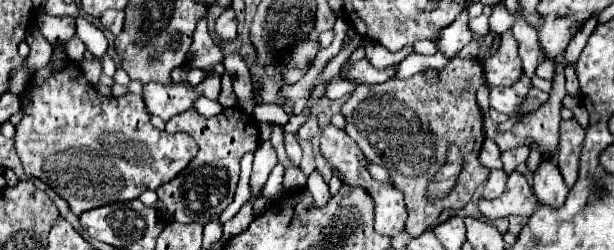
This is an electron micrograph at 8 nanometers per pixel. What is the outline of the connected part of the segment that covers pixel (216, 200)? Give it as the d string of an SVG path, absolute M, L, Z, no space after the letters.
M227 107L215 117L201 117L195 109L175 115L167 121L167 133L189 133L199 145L199 153L191 163L169 183L157 187L159 199L165 203L167 211L179 223L199 223L207 225L217 219L225 207L233 201L239 183L239 161L245 153L253 153L259 145L259 125L251 115L239 107Z

